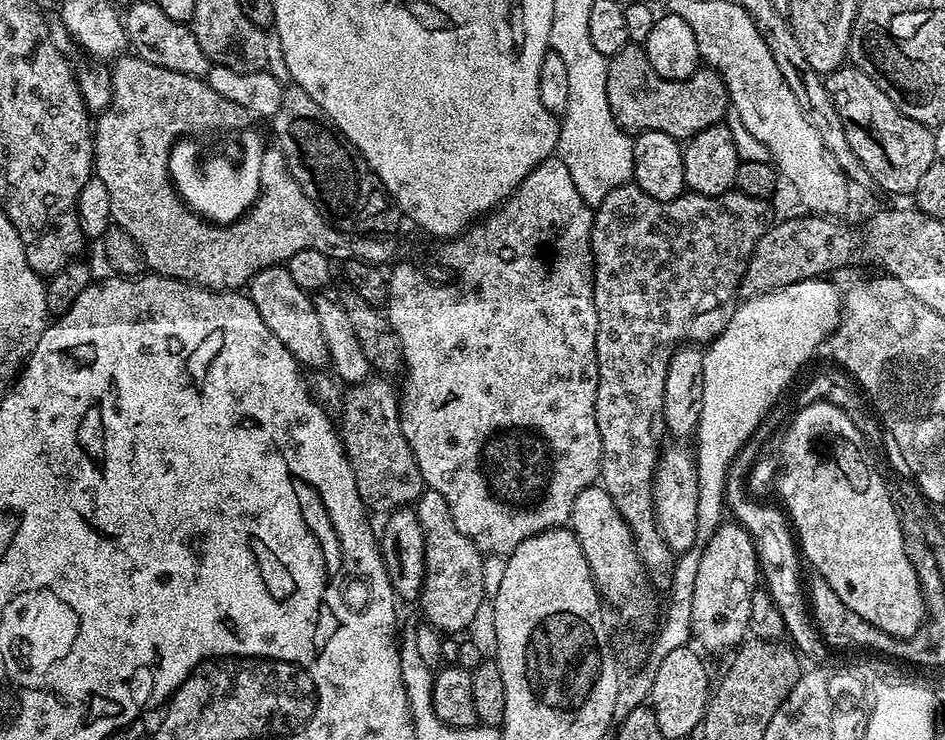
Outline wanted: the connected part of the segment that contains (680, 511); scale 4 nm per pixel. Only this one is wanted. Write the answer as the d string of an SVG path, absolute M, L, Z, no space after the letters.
M684 448L663 449L652 481L656 528L673 554L681 554L696 546L695 530L698 527L698 470L696 457Z

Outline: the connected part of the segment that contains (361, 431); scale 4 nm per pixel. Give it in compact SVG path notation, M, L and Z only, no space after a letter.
M372 374L369 375L368 379L358 382L357 384L351 385L343 393L340 410L338 413L338 419L340 419L340 424L338 420L338 435L344 445L344 453L348 455L348 460L352 464L352 469L354 470L354 478L356 479L356 485L358 486L358 494L360 495L360 501L364 503L365 509L369 513L375 514L375 512L384 512L383 514L391 514L398 508L407 508L409 506L415 505L417 498L426 491L426 485L422 474L418 470L418 462L414 458L414 454L410 450L410 442L406 442L406 434L402 434L402 426L400 425L400 401L398 399L398 392L392 389L393 382L391 379L385 378L383 375Z

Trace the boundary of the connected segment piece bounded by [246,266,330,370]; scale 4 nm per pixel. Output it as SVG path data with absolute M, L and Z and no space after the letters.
M277 266L262 270L252 279L252 283L247 285L246 295L254 302L258 314L262 314L262 322L266 322L278 342L282 342L282 346L290 350L301 369L324 370L329 367L326 334L322 330L322 322L318 322L313 297L304 292L302 286L294 282L294 278L290 278L287 267Z

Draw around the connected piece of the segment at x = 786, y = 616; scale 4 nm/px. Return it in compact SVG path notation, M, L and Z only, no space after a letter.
M737 457L733 459L726 477L725 501L729 511L734 512L735 521L743 525L755 544L757 565L763 581L764 578L766 580L764 586L782 613L785 633L789 639L791 636L793 640L791 643L801 655L822 660L830 654L830 649L811 619L804 589L804 578L803 575L800 576L802 560L798 555L796 540L787 517L781 509L778 511L766 504L760 504L750 498L746 492L746 476L757 465L757 462L758 460L739 460Z

